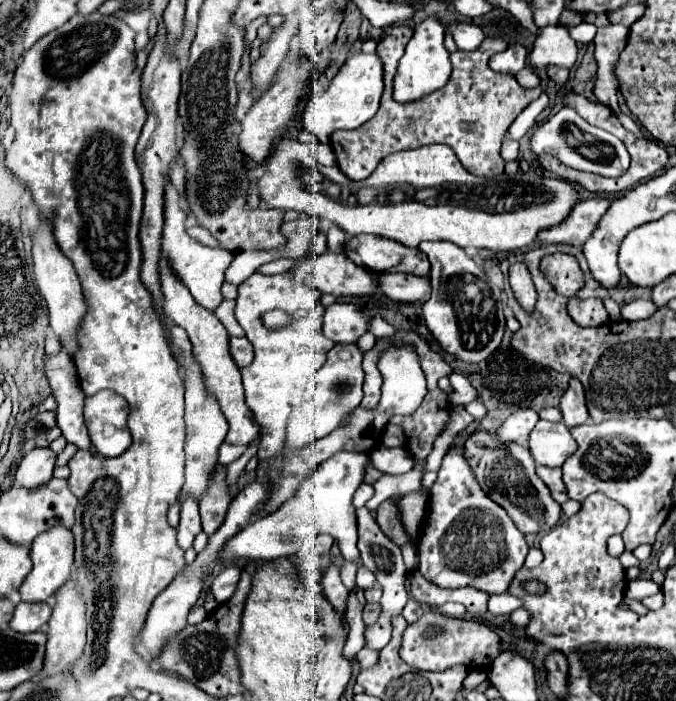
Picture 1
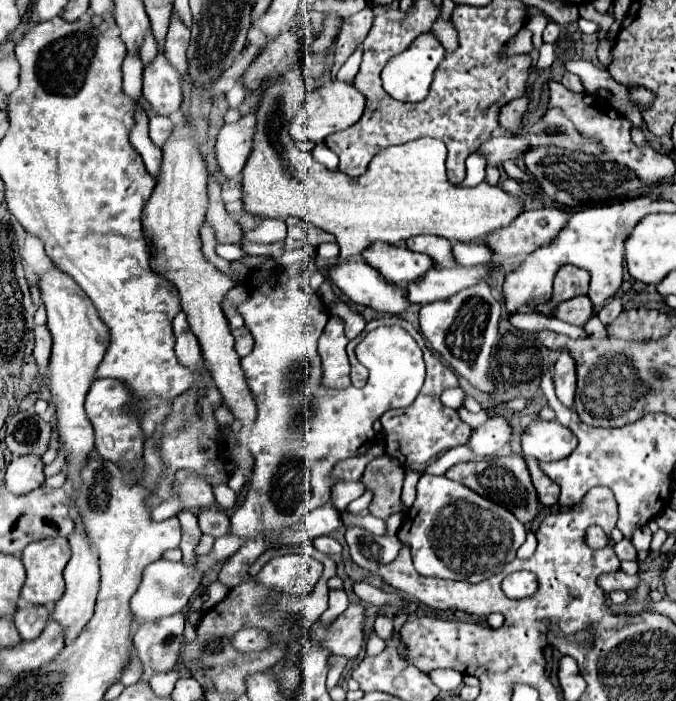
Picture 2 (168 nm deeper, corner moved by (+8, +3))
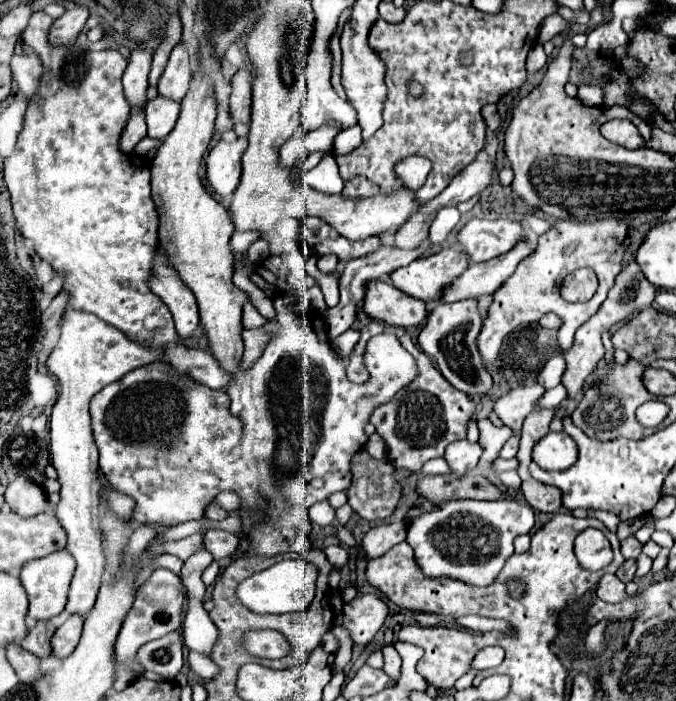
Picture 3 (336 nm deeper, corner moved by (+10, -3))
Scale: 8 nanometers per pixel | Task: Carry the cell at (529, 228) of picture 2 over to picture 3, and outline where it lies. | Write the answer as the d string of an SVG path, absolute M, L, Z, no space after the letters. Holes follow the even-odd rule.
M472 218L462 226L456 240L468 254L470 264L476 264L500 256L502 252L508 252L518 242L518 236L524 234L526 232L520 222Z

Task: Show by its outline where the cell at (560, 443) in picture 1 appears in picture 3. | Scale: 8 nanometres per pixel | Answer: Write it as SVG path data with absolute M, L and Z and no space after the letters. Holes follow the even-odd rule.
M550 432L534 446L532 460L544 470L566 470L578 460L578 446L566 432Z

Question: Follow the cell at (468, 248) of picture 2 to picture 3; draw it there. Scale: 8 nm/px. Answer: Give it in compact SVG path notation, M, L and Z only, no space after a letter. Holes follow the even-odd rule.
M444 248L438 254L432 254L428 258L414 260L406 268L398 268L394 272L394 276L392 276L392 284L398 290L402 290L408 296L414 296L418 300L424 300L424 302L440 302L442 300L442 294L444 294L444 288L448 288L466 268L468 268L468 256L466 256L466 252L456 250L456 248Z

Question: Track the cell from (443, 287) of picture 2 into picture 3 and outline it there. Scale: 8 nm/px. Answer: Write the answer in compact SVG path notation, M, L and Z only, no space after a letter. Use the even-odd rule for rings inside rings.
M520 240L510 252L500 254L492 260L470 266L454 286L450 284L450 292L446 292L446 300L442 302L458 302L466 298L478 298L482 294L494 294L498 286L506 282L508 276L516 270L516 266L534 252L528 240Z

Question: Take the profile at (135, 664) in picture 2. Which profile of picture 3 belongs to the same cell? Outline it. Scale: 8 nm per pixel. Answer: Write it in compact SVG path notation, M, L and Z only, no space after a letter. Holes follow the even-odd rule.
M156 568L152 572L152 576L148 578L148 582L138 590L136 600L134 600L132 608L128 610L128 614L124 618L122 630L120 630L118 640L116 640L116 656L118 656L118 660L128 664L135 675L141 675L145 670L134 660L134 652L142 644L146 644L150 640L156 640L160 636L166 636L170 632L180 630L180 624L182 624L182 616L180 614L182 614L184 596L186 594L184 594L180 578L174 572L166 570L166 568Z

